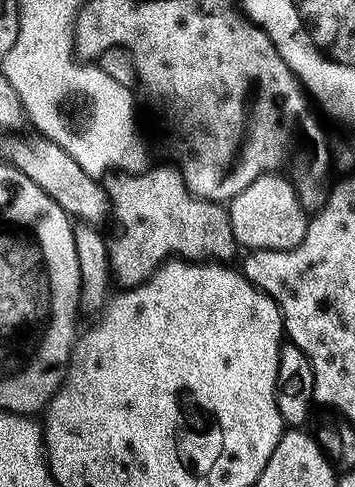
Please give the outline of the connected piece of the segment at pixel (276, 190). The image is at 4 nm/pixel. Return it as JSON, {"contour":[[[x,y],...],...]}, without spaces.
{"contour":[[[268,174],[249,182],[249,186],[245,186],[245,190],[241,190],[241,194],[237,194],[229,202],[229,211],[236,245],[243,247],[244,244],[244,249],[264,248],[265,250],[280,252],[286,248],[297,246],[305,238],[309,216],[303,207],[303,203],[297,198],[295,188],[286,175]]]}

